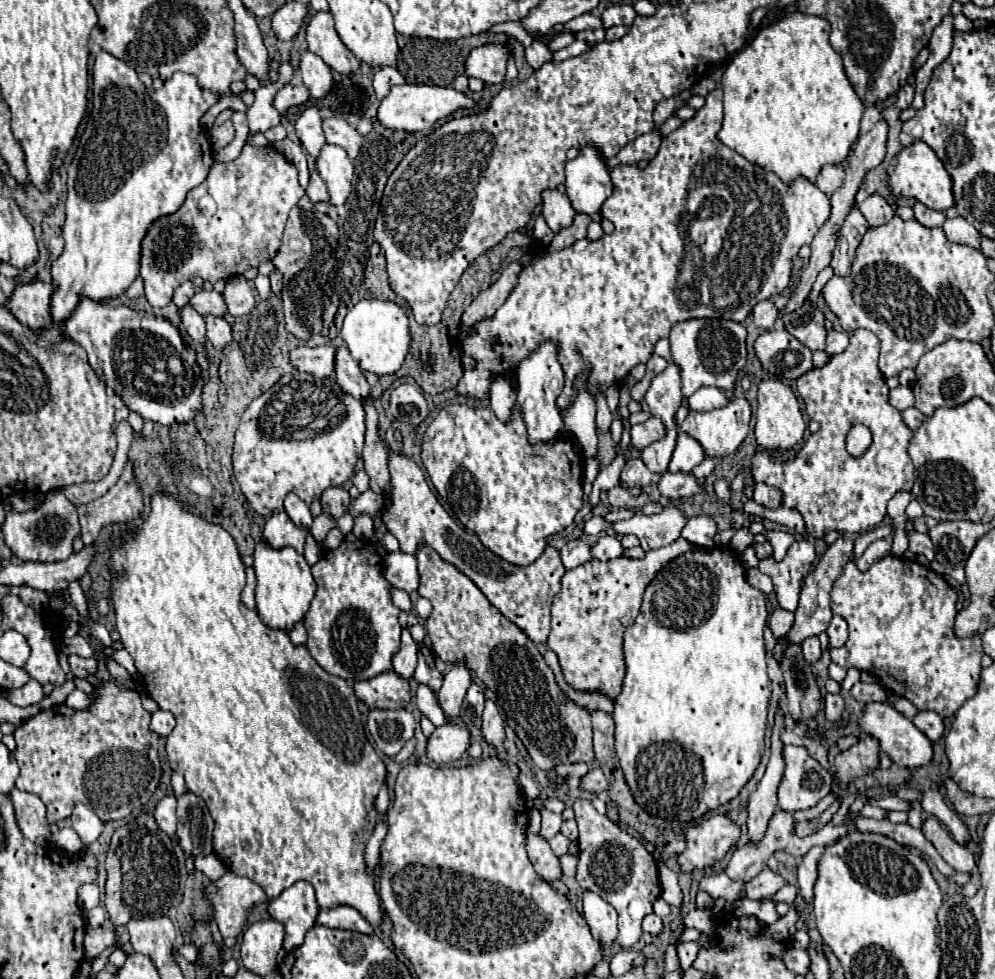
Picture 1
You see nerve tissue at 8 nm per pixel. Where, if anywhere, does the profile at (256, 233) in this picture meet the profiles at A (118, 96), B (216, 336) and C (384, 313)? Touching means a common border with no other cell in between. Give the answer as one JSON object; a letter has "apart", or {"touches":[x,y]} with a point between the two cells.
{"A":{"touches":[169,215]},"B":"apart","C":"apart"}

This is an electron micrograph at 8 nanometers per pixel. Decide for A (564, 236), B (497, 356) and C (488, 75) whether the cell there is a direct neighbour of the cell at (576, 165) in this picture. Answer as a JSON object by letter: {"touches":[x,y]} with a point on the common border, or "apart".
{"A":{"touches":[589,213]},"B":{"touches":[612,190]},"C":"apart"}

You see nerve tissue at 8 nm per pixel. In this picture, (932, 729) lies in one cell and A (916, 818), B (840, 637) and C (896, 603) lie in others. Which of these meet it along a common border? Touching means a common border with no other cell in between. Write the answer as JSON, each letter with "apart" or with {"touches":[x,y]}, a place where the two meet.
{"A":"apart","B":"apart","C":{"touches":[936,713]}}

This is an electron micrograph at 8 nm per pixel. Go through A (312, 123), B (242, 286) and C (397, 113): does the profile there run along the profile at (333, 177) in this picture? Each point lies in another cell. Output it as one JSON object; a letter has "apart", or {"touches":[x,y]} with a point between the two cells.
{"A":{"touches":[319,151]},"B":"apart","C":"apart"}

